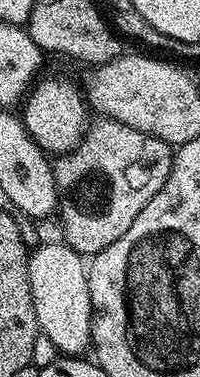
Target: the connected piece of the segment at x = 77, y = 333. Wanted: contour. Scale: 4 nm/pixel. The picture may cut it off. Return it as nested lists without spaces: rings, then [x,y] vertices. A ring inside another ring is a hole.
[[[43,241],[30,254],[30,283],[41,337],[52,340],[62,356],[82,356],[91,349],[92,300],[88,266],[65,241]]]

